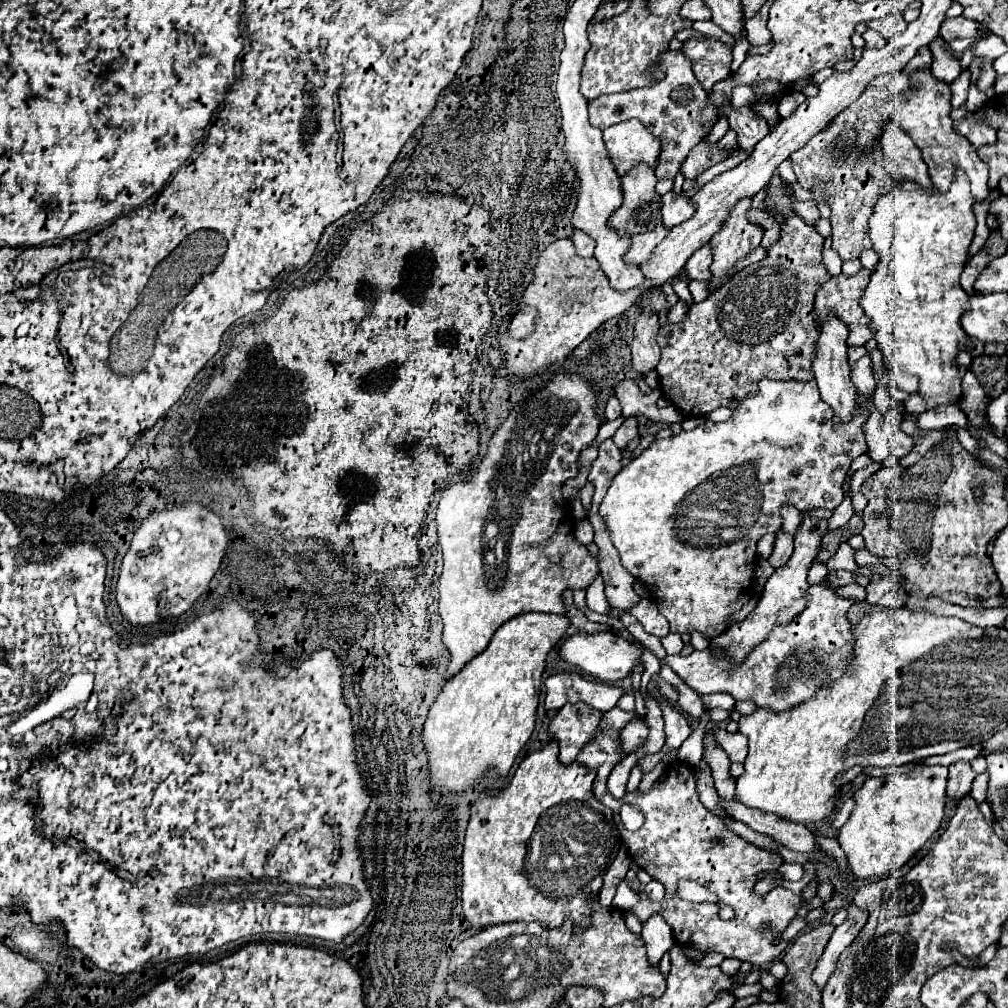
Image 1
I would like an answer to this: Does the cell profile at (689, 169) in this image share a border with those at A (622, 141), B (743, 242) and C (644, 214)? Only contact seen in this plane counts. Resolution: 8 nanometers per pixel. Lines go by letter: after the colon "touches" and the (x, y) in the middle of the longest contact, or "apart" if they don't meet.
A: apart
B: apart
C: apart

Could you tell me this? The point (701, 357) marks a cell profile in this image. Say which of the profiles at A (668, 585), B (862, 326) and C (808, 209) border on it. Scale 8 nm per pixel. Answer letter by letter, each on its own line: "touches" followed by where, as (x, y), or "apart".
A: touches (773, 379)
B: touches (814, 300)
C: touches (799, 215)

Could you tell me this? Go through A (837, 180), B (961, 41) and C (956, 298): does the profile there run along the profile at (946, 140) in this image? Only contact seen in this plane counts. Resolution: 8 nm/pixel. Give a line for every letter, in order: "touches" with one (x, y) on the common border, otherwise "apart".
A: touches (896, 105)
B: apart
C: touches (951, 182)

